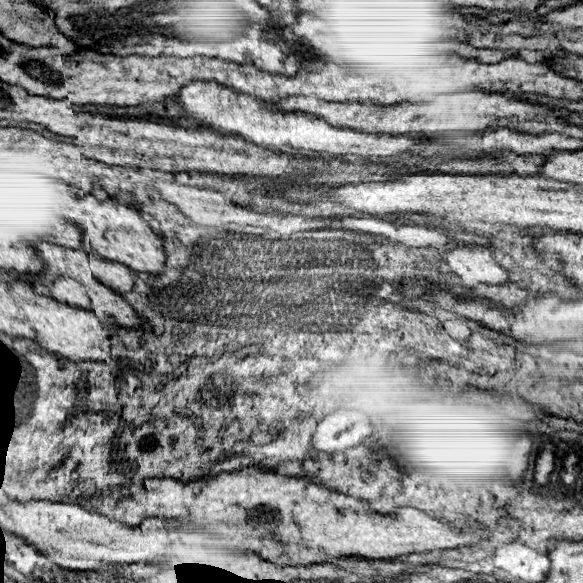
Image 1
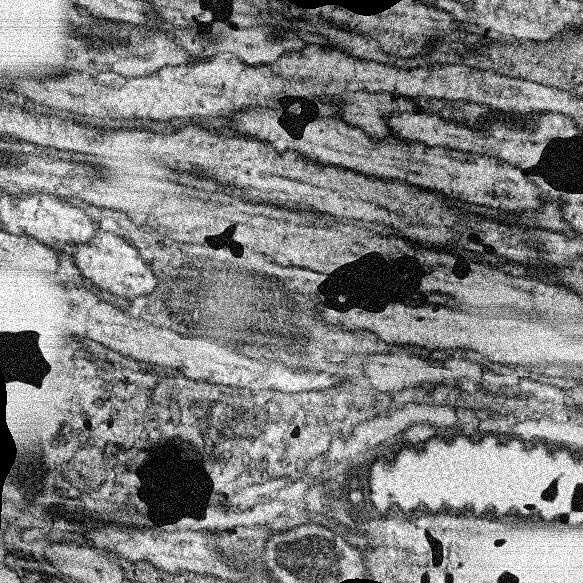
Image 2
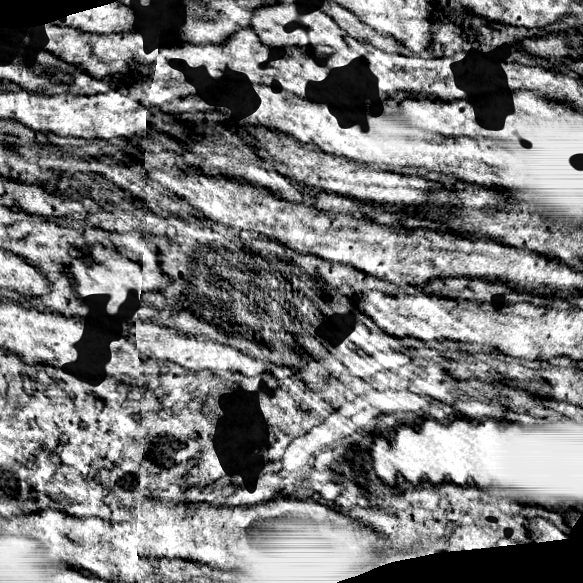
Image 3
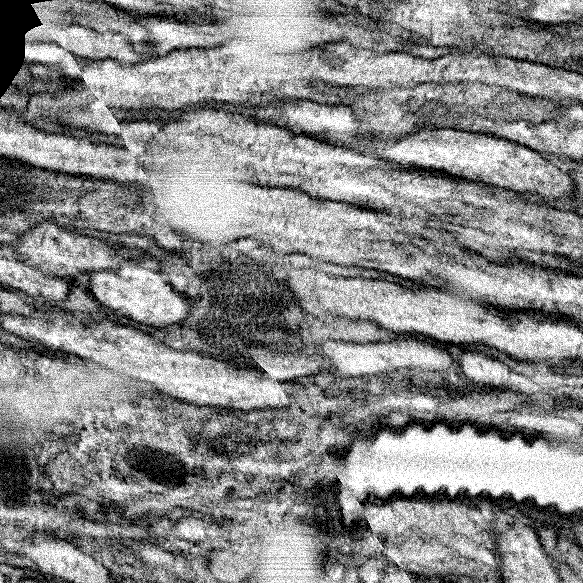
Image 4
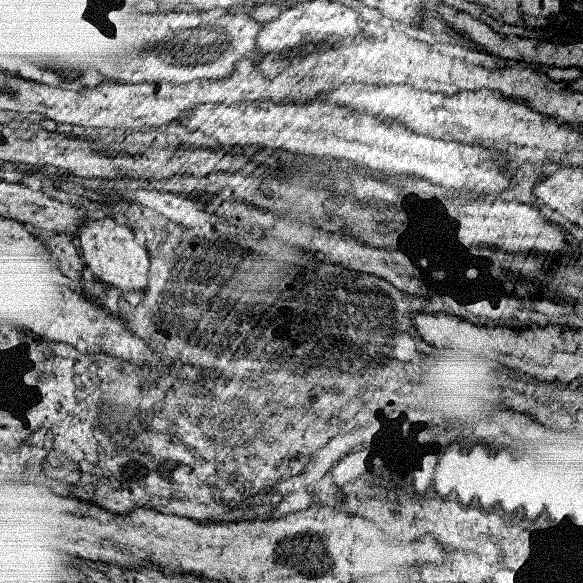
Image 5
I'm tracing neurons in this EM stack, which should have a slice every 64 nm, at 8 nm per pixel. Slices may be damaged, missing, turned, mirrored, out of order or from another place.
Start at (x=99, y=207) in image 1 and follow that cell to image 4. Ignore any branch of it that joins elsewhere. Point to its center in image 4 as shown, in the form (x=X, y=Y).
(x=147, y=301)

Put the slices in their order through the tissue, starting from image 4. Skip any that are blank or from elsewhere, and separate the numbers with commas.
4, 2, 3, 5, 1

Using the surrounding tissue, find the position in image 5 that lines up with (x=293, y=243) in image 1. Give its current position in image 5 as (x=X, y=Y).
(x=290, y=262)

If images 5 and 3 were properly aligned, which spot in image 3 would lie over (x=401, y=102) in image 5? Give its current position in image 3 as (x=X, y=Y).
(x=398, y=111)

